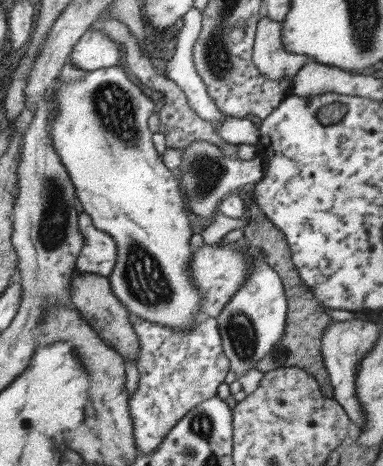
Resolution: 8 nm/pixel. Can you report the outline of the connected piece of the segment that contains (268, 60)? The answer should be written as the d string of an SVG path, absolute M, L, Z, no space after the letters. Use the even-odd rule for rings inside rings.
M262 16L255 27L251 63L269 82L289 82L299 67L309 61L305 55L287 53L281 45L281 22Z

